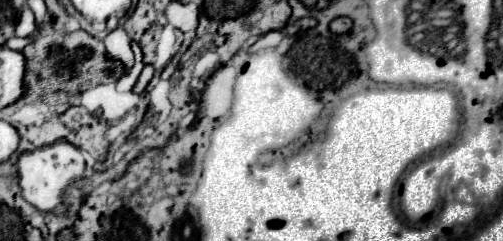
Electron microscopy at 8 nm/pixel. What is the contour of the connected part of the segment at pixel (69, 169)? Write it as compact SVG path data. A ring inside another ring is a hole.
M55 141L51 145L43 145L35 151L23 151L17 161L19 169L19 187L23 191L23 197L27 203L41 211L53 211L53 213L63 213L63 197L61 191L73 181L83 177L85 171L85 159L83 153L77 145L69 141Z

